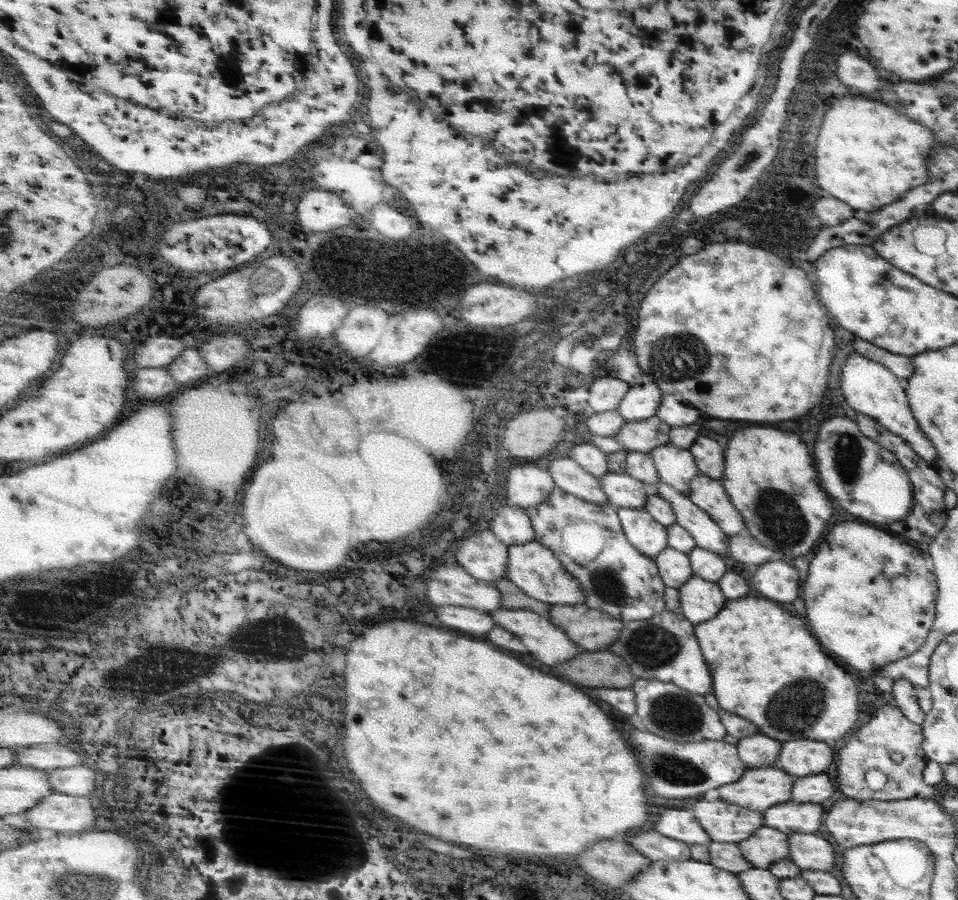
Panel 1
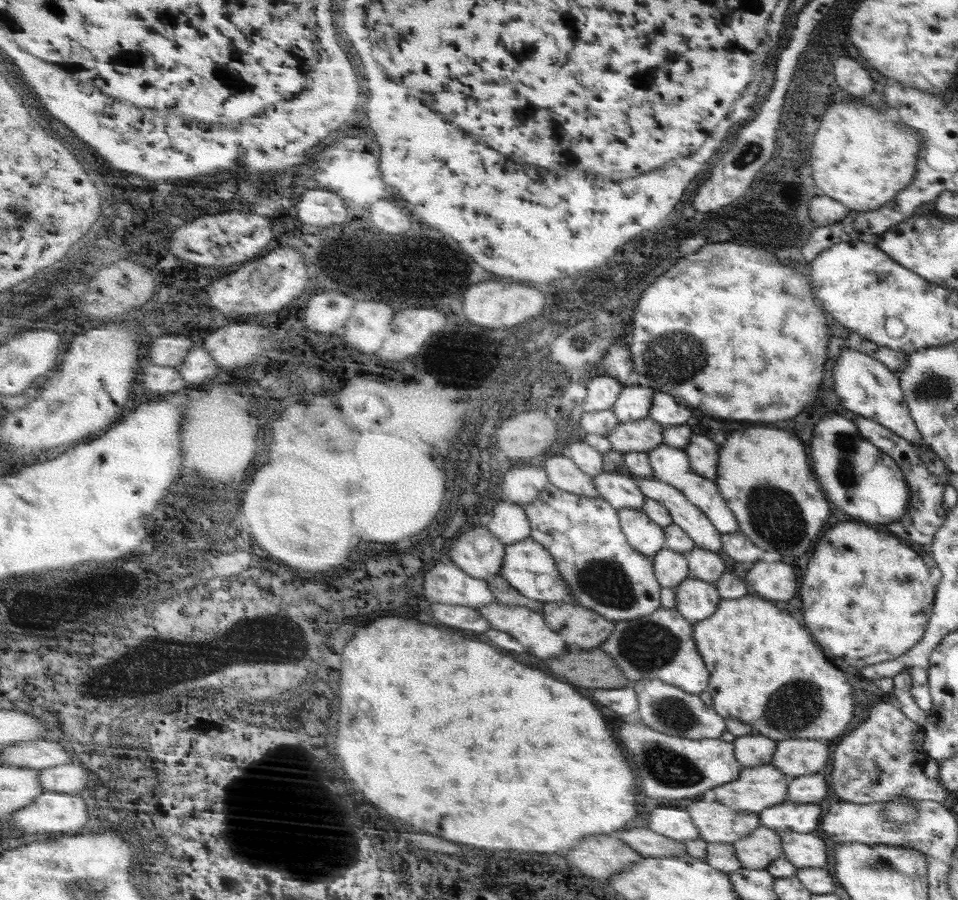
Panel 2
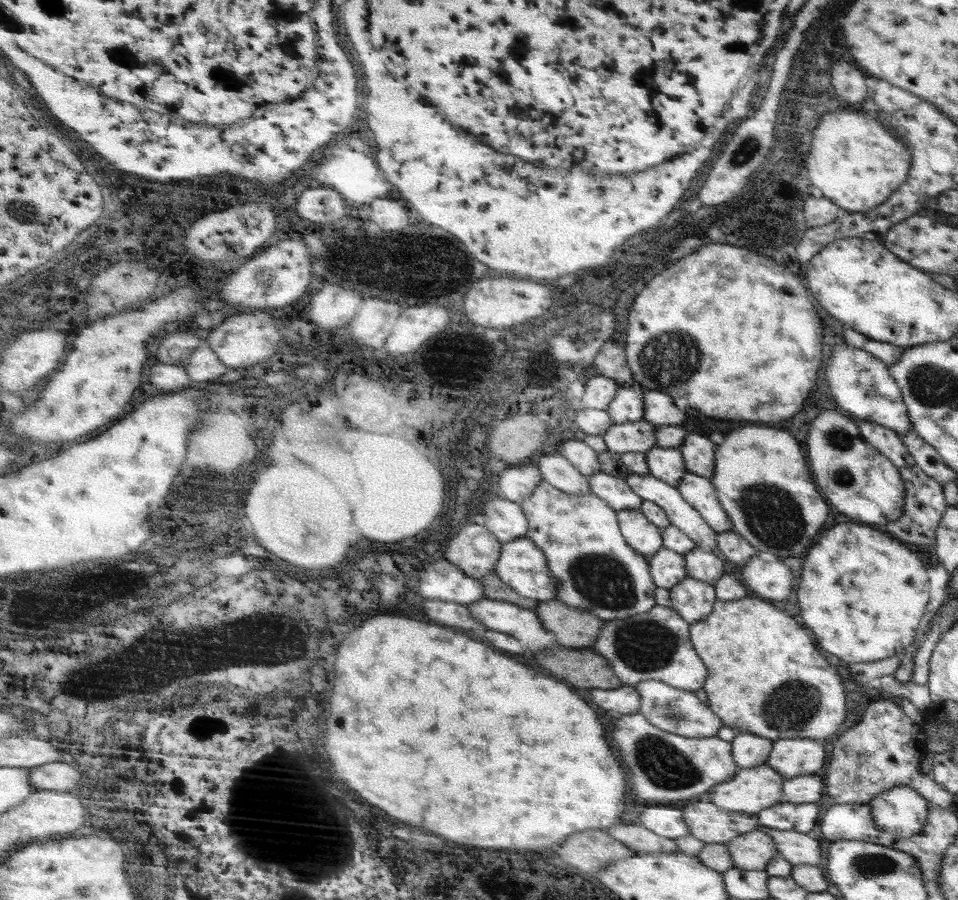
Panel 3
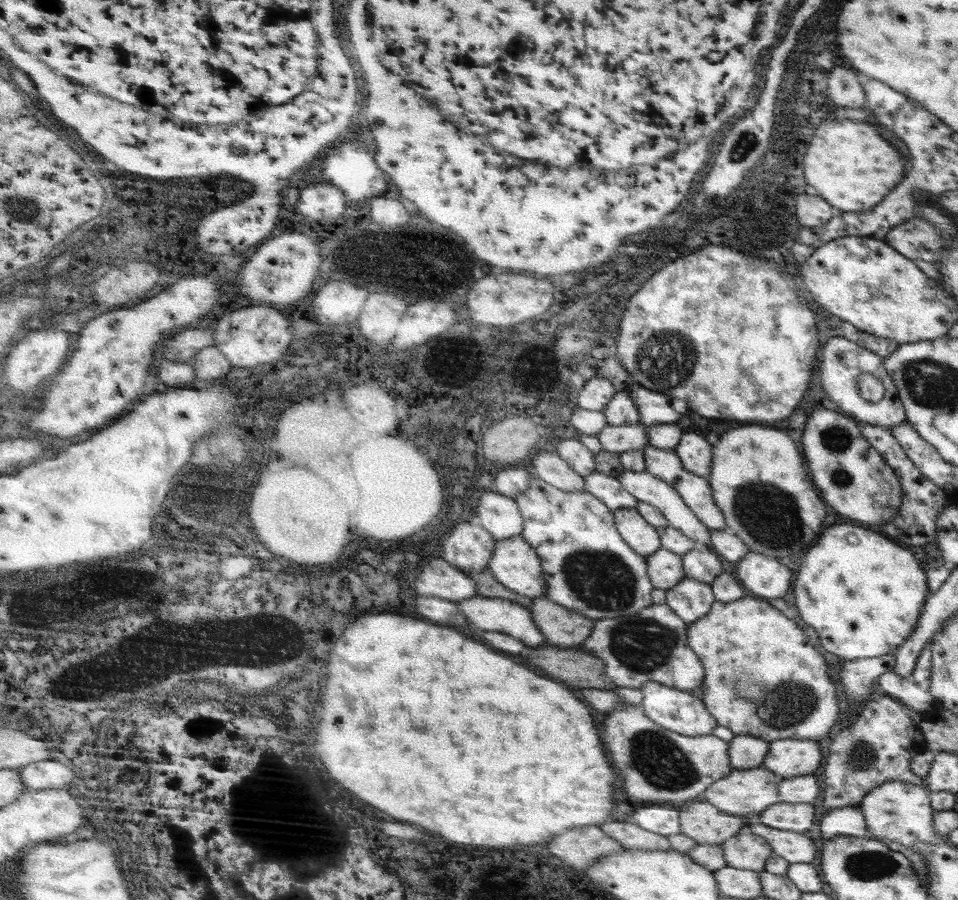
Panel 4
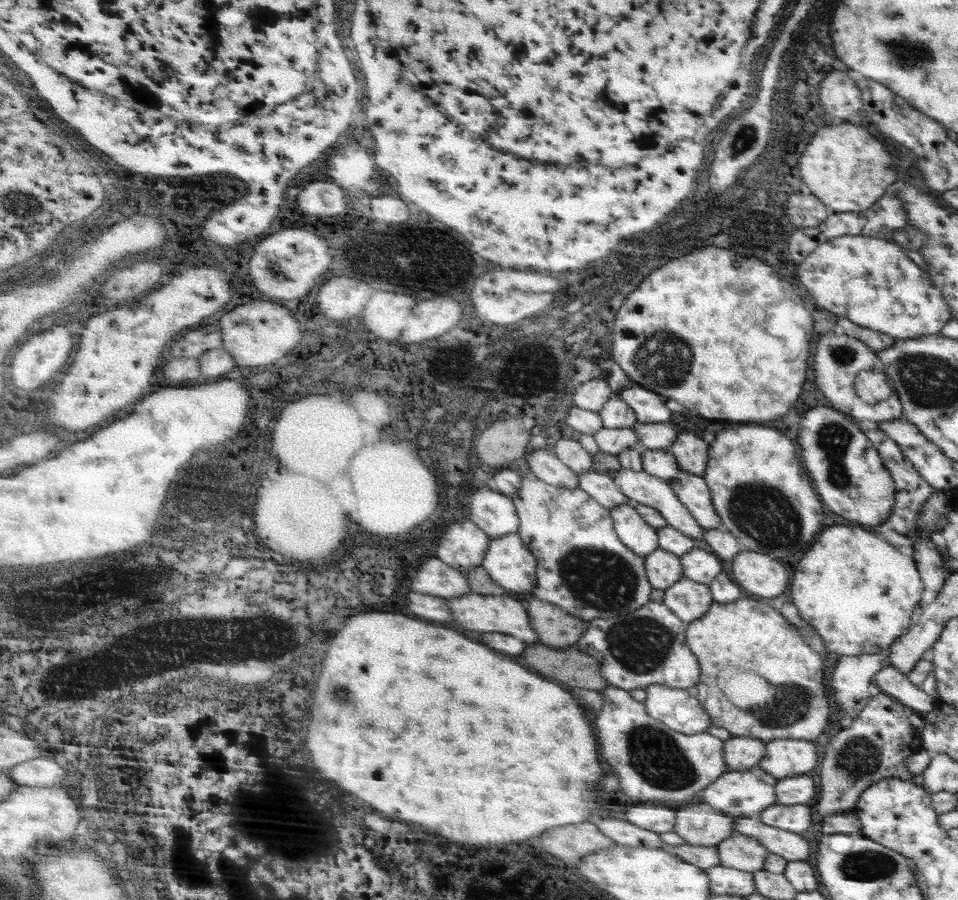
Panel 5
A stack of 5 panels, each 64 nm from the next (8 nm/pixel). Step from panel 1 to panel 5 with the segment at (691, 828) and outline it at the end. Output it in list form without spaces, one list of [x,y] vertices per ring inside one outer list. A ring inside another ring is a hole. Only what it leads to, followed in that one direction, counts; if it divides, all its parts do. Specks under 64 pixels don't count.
[[[631,806],[625,812],[625,822],[631,822],[643,830],[663,834],[675,830],[675,810],[661,806]]]

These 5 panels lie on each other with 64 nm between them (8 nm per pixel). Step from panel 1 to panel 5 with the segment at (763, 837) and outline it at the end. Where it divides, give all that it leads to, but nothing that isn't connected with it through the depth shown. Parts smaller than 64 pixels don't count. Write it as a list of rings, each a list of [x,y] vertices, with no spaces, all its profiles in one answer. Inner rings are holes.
[[[731,834],[721,844],[717,844],[719,852],[719,866],[735,868],[743,872],[759,872],[763,870],[765,856],[769,854],[755,838],[747,838],[741,834]]]

